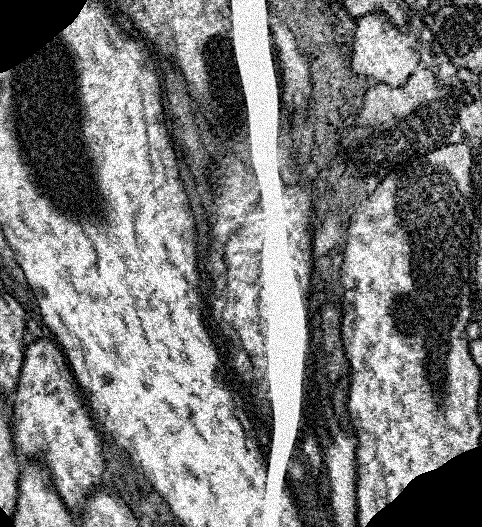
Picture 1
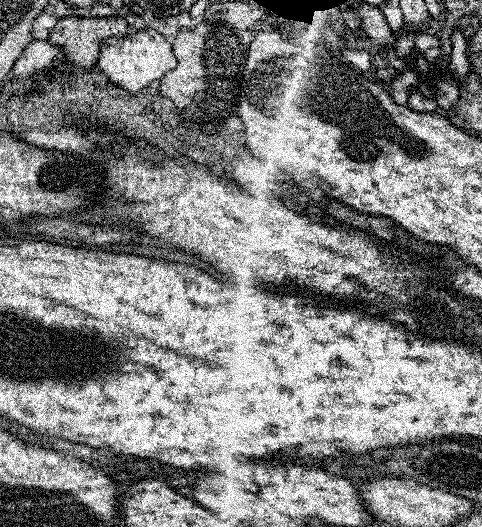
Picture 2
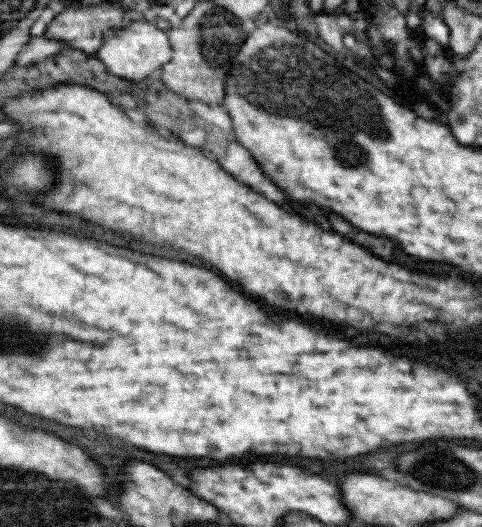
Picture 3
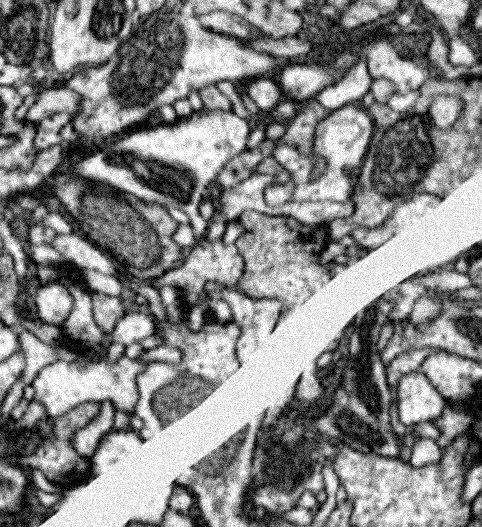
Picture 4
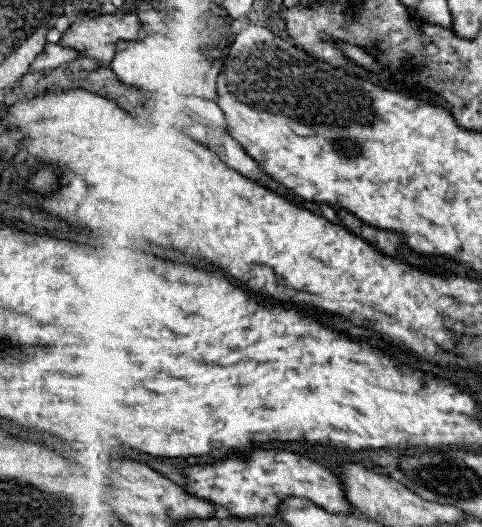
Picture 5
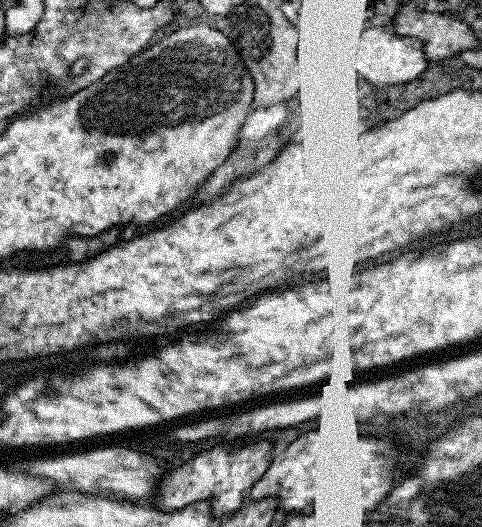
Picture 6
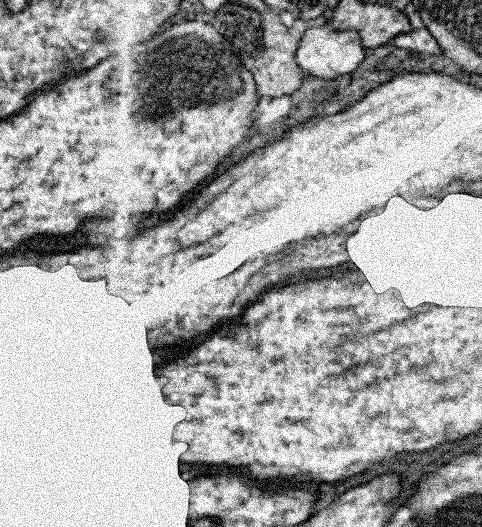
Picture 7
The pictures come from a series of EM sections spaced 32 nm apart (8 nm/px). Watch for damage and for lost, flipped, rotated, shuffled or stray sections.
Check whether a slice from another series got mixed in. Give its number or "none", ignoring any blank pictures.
4

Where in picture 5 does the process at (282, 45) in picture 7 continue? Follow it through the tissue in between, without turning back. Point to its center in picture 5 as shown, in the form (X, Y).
(206, 38)

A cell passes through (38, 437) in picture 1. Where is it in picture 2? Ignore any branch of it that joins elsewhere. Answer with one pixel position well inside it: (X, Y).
(276, 500)

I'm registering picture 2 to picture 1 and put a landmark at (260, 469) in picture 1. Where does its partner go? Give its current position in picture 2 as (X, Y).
(428, 340)

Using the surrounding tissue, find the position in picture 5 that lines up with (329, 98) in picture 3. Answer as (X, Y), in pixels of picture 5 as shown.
(312, 95)

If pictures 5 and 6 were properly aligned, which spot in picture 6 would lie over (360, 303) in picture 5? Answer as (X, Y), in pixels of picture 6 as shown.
(96, 316)

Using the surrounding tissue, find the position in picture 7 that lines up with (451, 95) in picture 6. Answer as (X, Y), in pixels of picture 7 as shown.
(395, 83)

